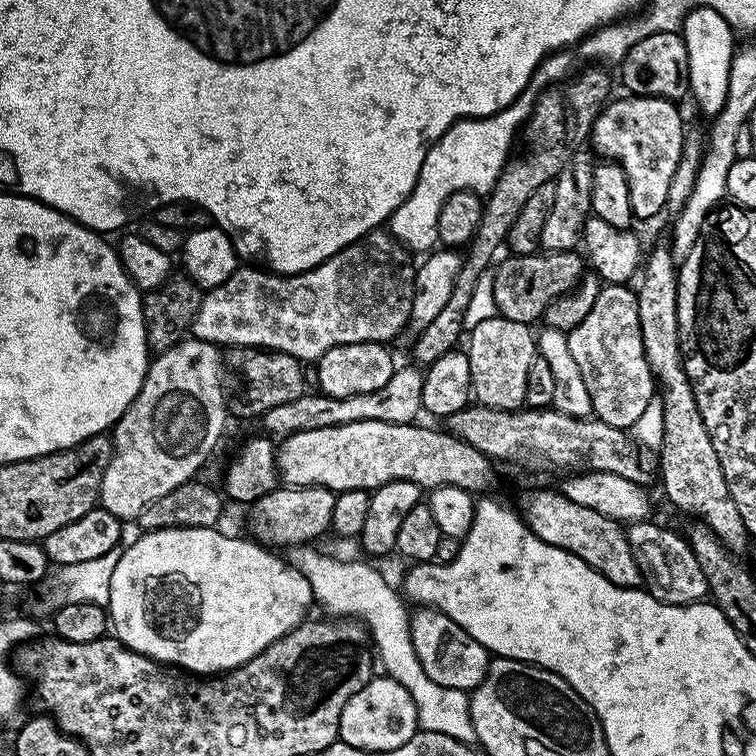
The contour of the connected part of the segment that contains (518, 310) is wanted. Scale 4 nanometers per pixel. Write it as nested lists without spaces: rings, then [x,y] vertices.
[[[541,250],[532,253],[531,256],[509,255],[507,259],[501,264],[499,261],[491,273],[495,311],[501,316],[510,318],[510,322],[522,322],[529,326],[535,325],[535,320],[539,321],[543,317],[546,306],[550,306],[554,298],[575,288],[580,279],[586,275],[585,257],[576,250],[570,252]]]

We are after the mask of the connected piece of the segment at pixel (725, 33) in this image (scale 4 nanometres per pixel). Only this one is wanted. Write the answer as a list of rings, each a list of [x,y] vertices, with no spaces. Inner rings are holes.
[[[693,8],[684,19],[682,35],[688,55],[688,87],[691,99],[696,99],[696,104],[705,112],[705,117],[714,117],[719,114],[726,102],[730,66],[738,48],[738,44],[732,41],[733,30],[726,18],[718,14],[718,10]]]

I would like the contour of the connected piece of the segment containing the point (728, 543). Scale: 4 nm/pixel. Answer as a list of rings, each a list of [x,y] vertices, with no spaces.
[[[671,247],[656,248],[649,256],[647,253],[639,280],[640,288],[637,287],[635,293],[642,346],[646,350],[648,365],[664,402],[664,437],[658,450],[658,480],[664,483],[664,492],[678,511],[692,516],[688,518],[693,521],[710,526],[710,530],[718,534],[718,538],[731,552],[744,554],[750,543],[748,528],[742,522],[738,506],[726,484],[717,451],[703,425],[694,390],[691,389],[691,382],[684,369],[684,356],[680,353],[678,261]]]

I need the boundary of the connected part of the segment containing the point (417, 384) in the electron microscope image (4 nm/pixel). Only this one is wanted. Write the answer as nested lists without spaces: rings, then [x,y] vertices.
[[[397,367],[390,382],[386,382],[386,386],[382,386],[382,390],[370,390],[370,394],[354,394],[350,398],[305,394],[299,396],[294,402],[286,402],[286,406],[274,406],[274,410],[265,412],[262,417],[265,428],[263,431],[273,437],[283,438],[292,432],[318,430],[326,426],[349,424],[355,420],[411,424],[419,417],[416,415],[421,415],[422,412],[420,403],[422,402],[422,382],[424,381],[424,372],[419,367],[411,367]]]

